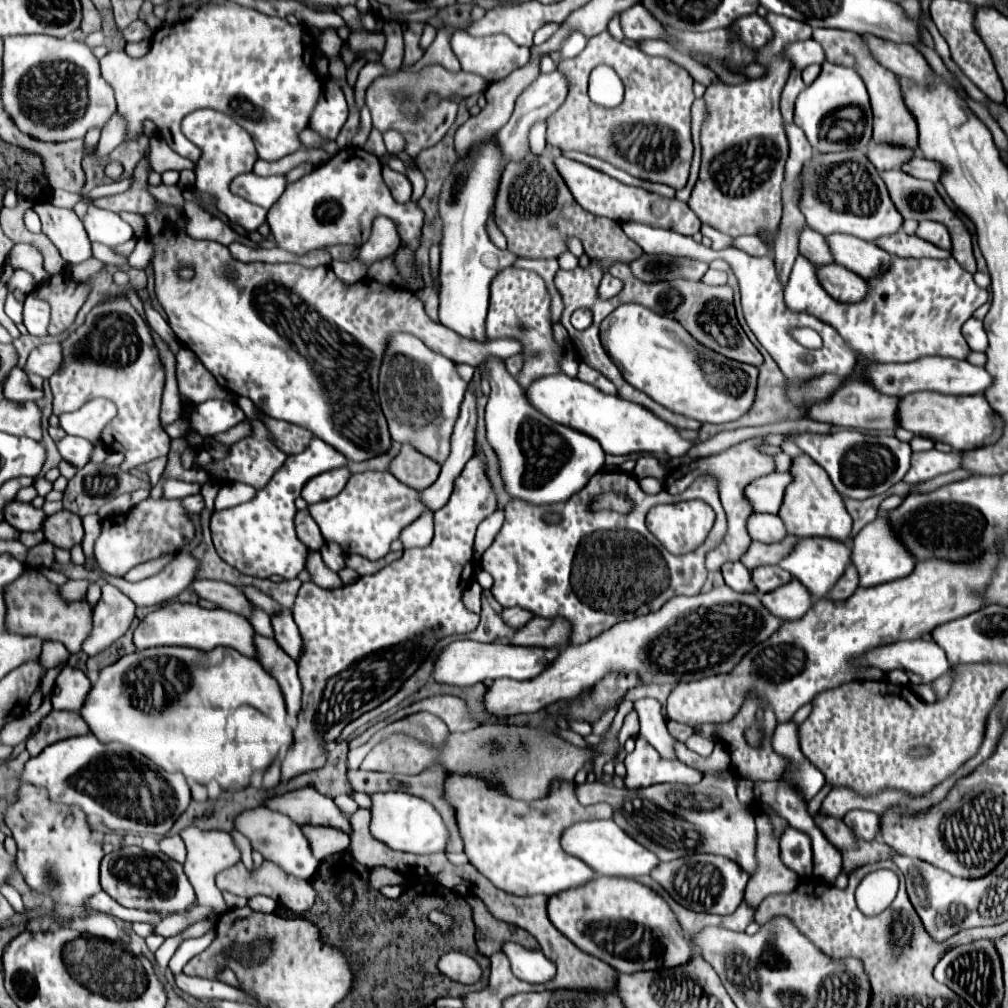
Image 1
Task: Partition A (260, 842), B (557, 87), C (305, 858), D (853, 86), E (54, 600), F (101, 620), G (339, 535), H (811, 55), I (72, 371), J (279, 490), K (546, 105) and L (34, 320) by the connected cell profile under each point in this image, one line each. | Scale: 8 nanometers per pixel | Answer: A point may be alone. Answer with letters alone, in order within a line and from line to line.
A C
B K
D
E
F
G
H
I
J
L

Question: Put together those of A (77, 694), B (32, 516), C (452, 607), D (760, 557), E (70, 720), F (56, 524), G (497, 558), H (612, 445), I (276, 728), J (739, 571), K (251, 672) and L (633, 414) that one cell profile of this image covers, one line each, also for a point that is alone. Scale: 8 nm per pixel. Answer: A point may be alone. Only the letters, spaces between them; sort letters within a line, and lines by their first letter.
A
B
C
D
E
F
G
H L
I K
J

